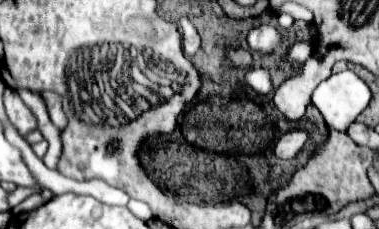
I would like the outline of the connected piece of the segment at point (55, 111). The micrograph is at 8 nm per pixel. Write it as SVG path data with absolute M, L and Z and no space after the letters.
M43 90L43 92L39 92L39 94L41 94L41 98L43 98L45 104L47 104L47 112L49 112L51 122L53 122L57 128L65 128L65 126L67 126L67 118L65 118L65 114L63 114L63 110L61 110L61 96L55 94L55 92L49 92L49 90Z

